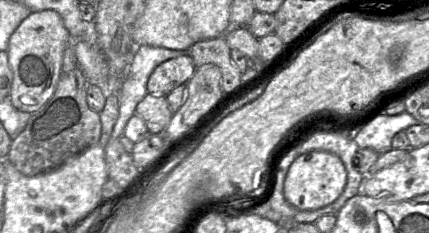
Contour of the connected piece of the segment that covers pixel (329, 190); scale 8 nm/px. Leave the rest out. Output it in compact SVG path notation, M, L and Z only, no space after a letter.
M311 151L297 157L290 165L284 181L284 197L299 210L317 210L333 203L343 192L347 180L341 159L326 151Z

